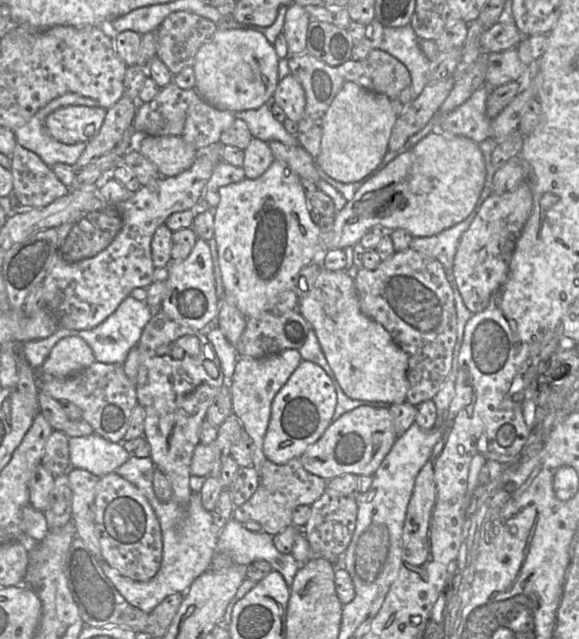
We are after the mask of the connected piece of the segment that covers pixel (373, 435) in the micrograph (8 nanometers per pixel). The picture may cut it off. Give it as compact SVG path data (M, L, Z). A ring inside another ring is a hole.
M359 406L332 421L323 435L299 459L308 472L326 481L348 473L372 476L397 438L394 420L387 408Z

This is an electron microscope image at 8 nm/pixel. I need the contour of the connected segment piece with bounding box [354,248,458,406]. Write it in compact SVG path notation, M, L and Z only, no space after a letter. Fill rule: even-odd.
M408 248L396 252L381 261L375 270L360 269L354 278L361 311L381 324L408 358L407 380L409 383L406 402L418 406L433 400L452 370L457 343L457 313L454 294L443 265L436 259Z

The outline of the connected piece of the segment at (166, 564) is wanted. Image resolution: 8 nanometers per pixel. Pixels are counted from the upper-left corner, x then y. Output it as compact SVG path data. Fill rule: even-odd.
M131 455L114 473L129 481L141 491L159 519L163 538L163 553L159 571L147 582L133 581L122 576L117 569L111 567L101 554L100 557L96 558L106 576L129 604L150 614L167 596L172 594L184 596L193 581L209 570L211 560L216 552L228 555L234 565L247 566L255 561L265 560L274 571L282 574L289 587L292 585L301 564L292 554L283 554L277 550L273 543L274 535L249 531L241 522L233 519L223 529L214 524L212 516L204 509L201 497L198 494L206 477L191 475L190 487L193 493L189 504L182 507L173 499L169 502L161 502L156 497L153 488L155 469L156 467L150 457L138 458Z

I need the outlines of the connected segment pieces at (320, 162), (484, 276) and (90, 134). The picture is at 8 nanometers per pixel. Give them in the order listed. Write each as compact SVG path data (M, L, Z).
M354 82L344 83L323 117L321 149L315 163L335 181L362 180L378 167L388 152L396 119L386 95L366 90Z
M526 183L502 194L485 199L470 227L462 234L454 257L454 277L457 288L472 312L483 311L491 295L506 281L516 242L533 211L533 196Z
M66 106L48 115L46 130L55 140L73 145L88 143L99 133L107 109L101 107Z

